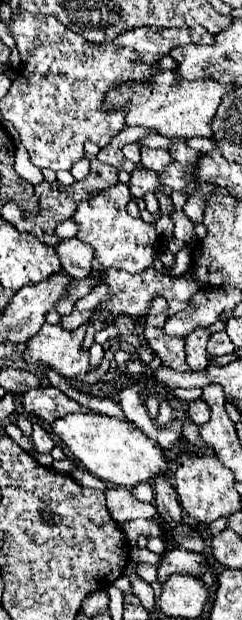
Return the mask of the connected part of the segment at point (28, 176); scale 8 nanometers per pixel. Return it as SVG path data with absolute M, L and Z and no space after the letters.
M20 144L18 150L16 150L16 172L18 172L24 180L28 180L30 184L40 184L40 182L44 180L42 172L30 162L28 152L26 152L26 148L22 148L22 144Z

